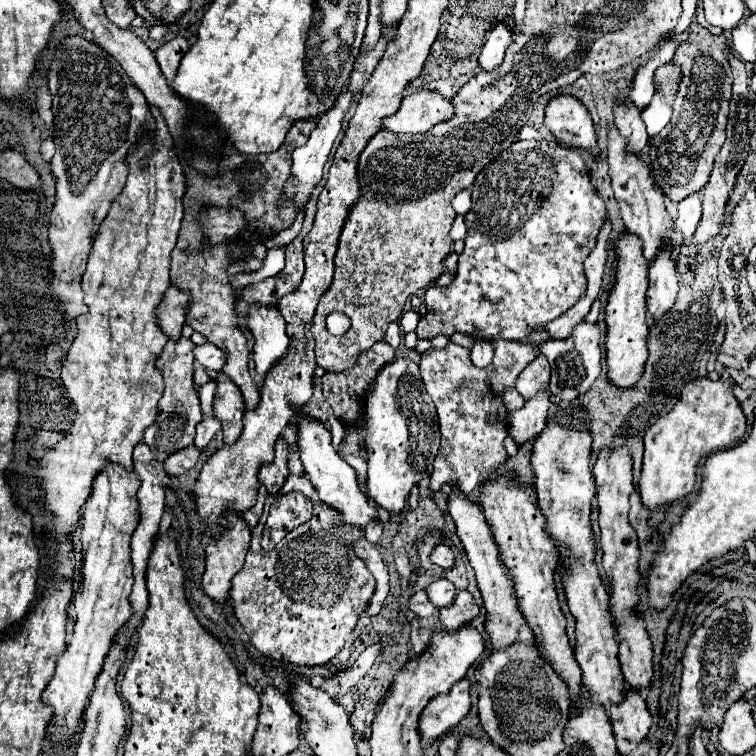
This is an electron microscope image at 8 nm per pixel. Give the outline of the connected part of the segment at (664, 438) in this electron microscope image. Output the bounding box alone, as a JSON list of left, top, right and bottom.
[639,378,745,510]

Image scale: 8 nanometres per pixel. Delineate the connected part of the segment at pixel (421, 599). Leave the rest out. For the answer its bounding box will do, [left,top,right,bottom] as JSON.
[407,592,435,618]

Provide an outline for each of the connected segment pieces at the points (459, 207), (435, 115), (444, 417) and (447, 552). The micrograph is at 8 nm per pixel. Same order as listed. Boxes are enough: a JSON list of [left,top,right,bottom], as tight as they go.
[[451,190,471,216],[383,90,455,134],[421,220,611,494],[431,544,453,568]]

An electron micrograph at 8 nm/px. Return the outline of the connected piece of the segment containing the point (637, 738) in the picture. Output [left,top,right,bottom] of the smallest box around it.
[609,690,653,742]

